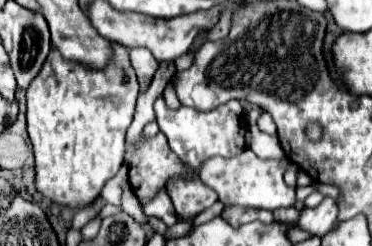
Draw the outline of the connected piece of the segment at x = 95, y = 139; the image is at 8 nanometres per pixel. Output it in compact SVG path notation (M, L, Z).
M111 43L113 55L103 69L89 69L77 61L67 61L51 45L51 51L43 63L43 69L27 89L27 129L35 151L37 191L51 197L57 203L69 207L89 205L101 193L101 187L123 165L125 133L133 121L135 99L139 95L139 83L135 69L129 63L129 49L119 43Z

